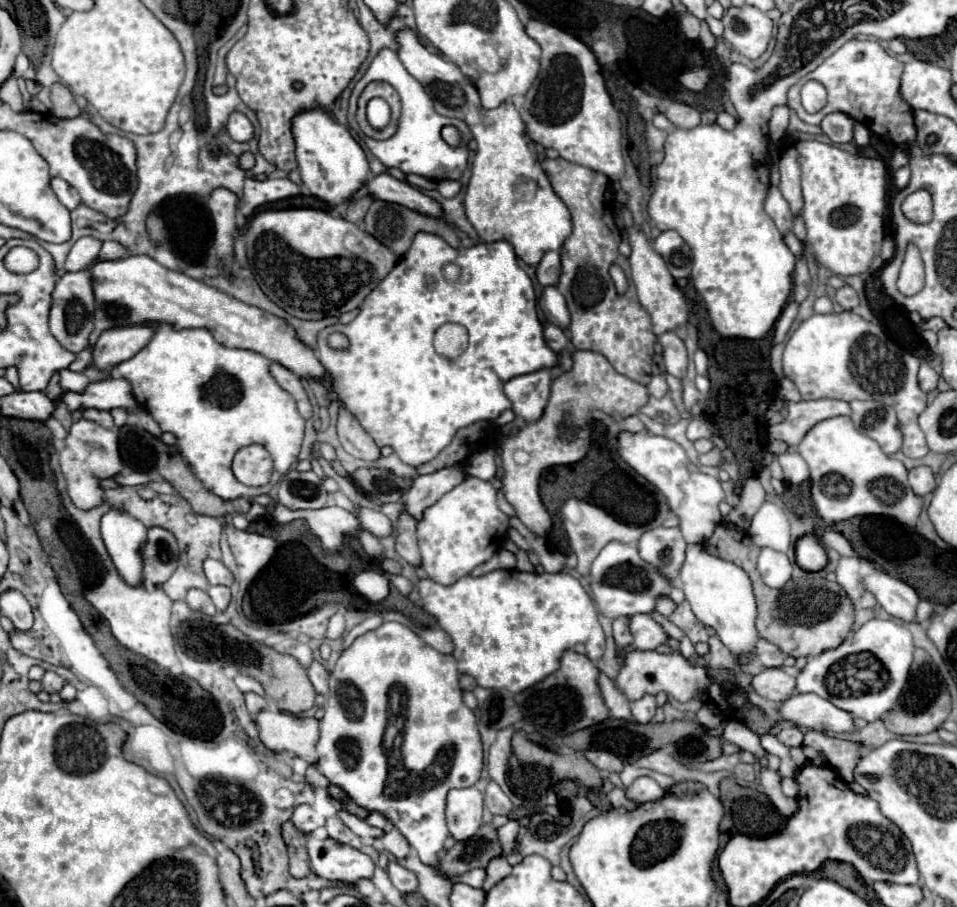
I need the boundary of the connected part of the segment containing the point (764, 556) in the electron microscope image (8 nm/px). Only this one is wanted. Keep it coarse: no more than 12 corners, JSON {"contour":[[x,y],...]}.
{"contour":[[763,548],[757,570],[771,588],[791,578],[791,562],[773,548]]}

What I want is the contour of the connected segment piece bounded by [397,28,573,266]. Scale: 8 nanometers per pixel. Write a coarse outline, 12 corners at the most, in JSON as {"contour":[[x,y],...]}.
{"contour":[[401,30],[401,62],[477,154],[465,194],[483,242],[537,266],[573,230],[511,100],[481,106],[453,62]]}

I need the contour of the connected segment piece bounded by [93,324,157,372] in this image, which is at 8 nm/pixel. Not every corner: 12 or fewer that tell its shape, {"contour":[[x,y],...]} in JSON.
{"contour":[[131,324],[103,332],[93,368],[103,372],[147,346],[157,328]]}

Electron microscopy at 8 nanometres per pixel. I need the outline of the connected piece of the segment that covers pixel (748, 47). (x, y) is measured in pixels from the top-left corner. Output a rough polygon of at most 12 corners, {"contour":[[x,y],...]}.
{"contour":[[755,6],[721,18],[729,42],[749,60],[771,40],[773,22]]}

